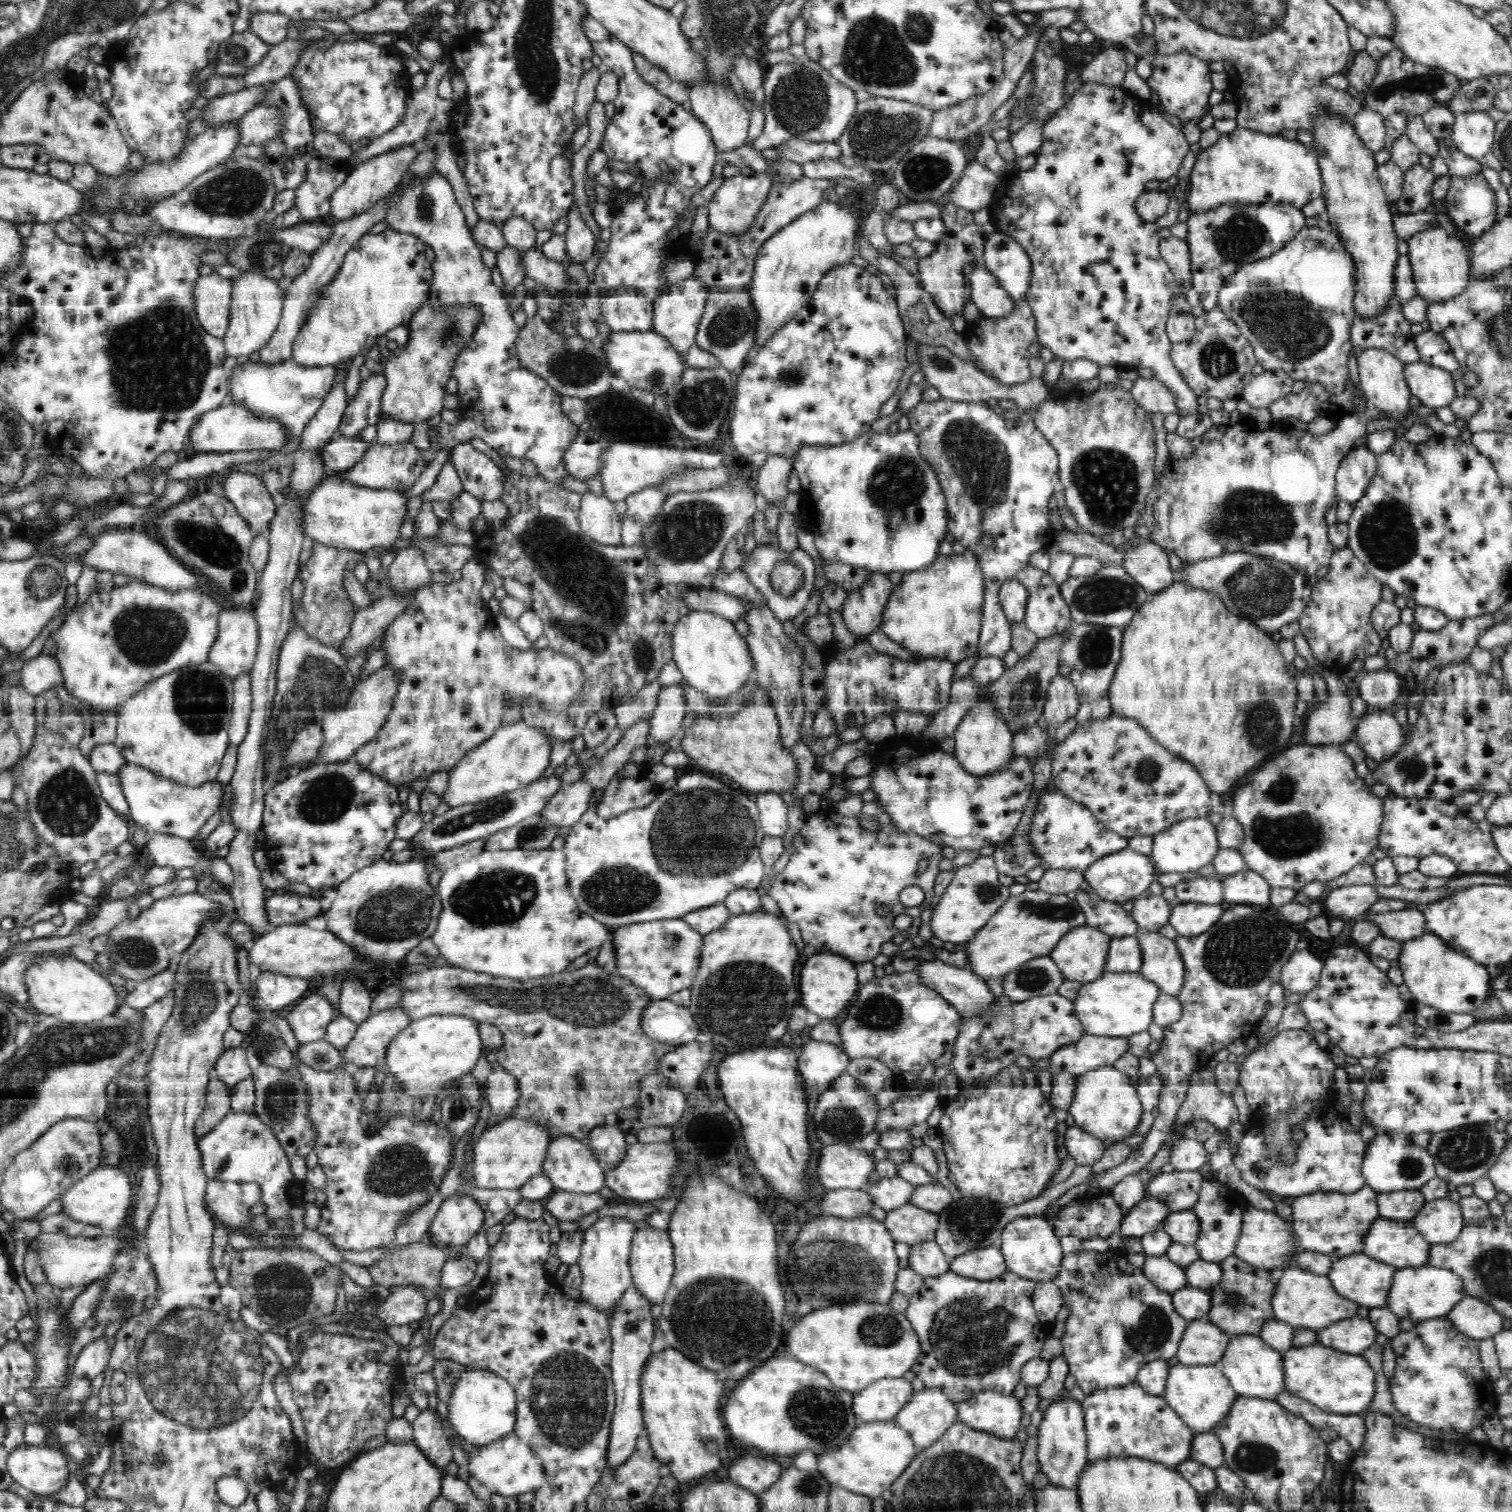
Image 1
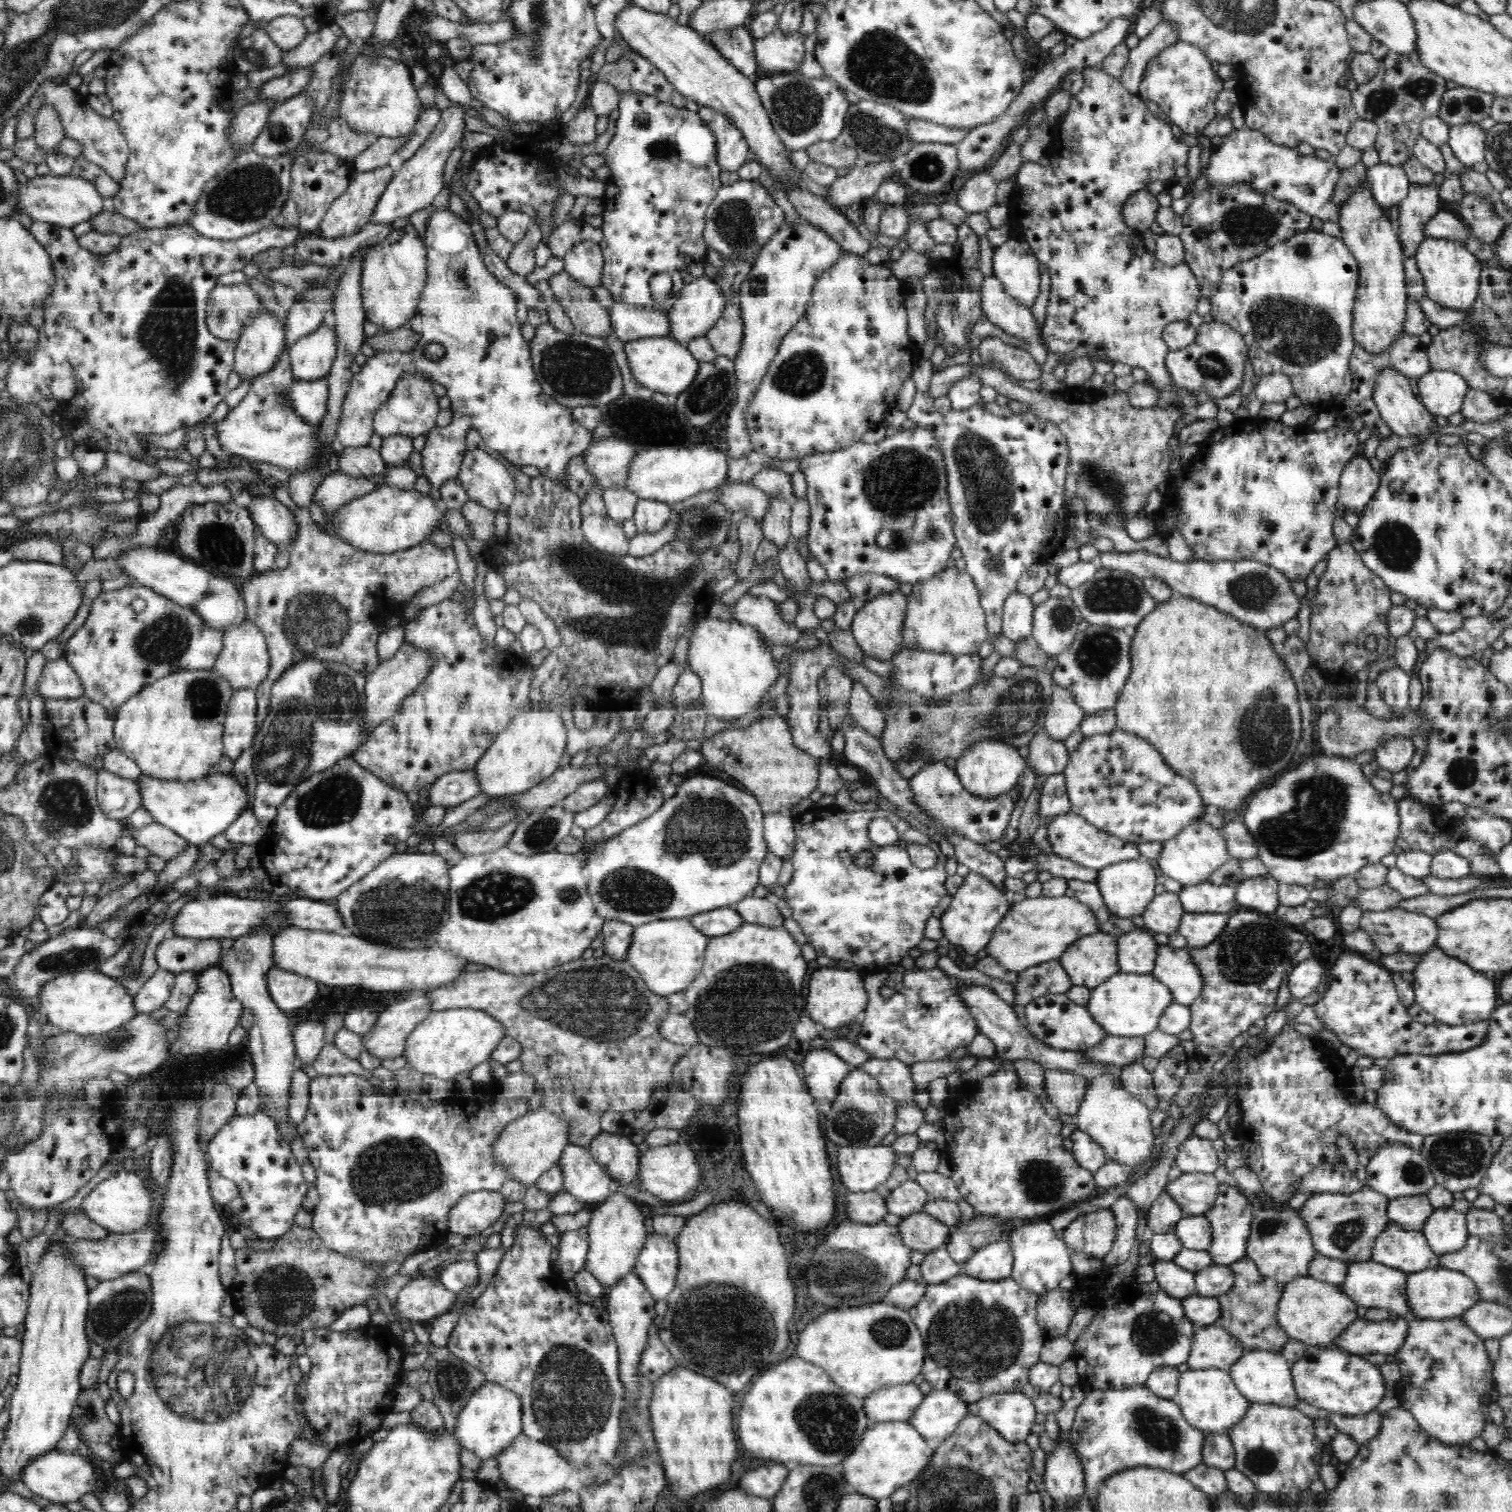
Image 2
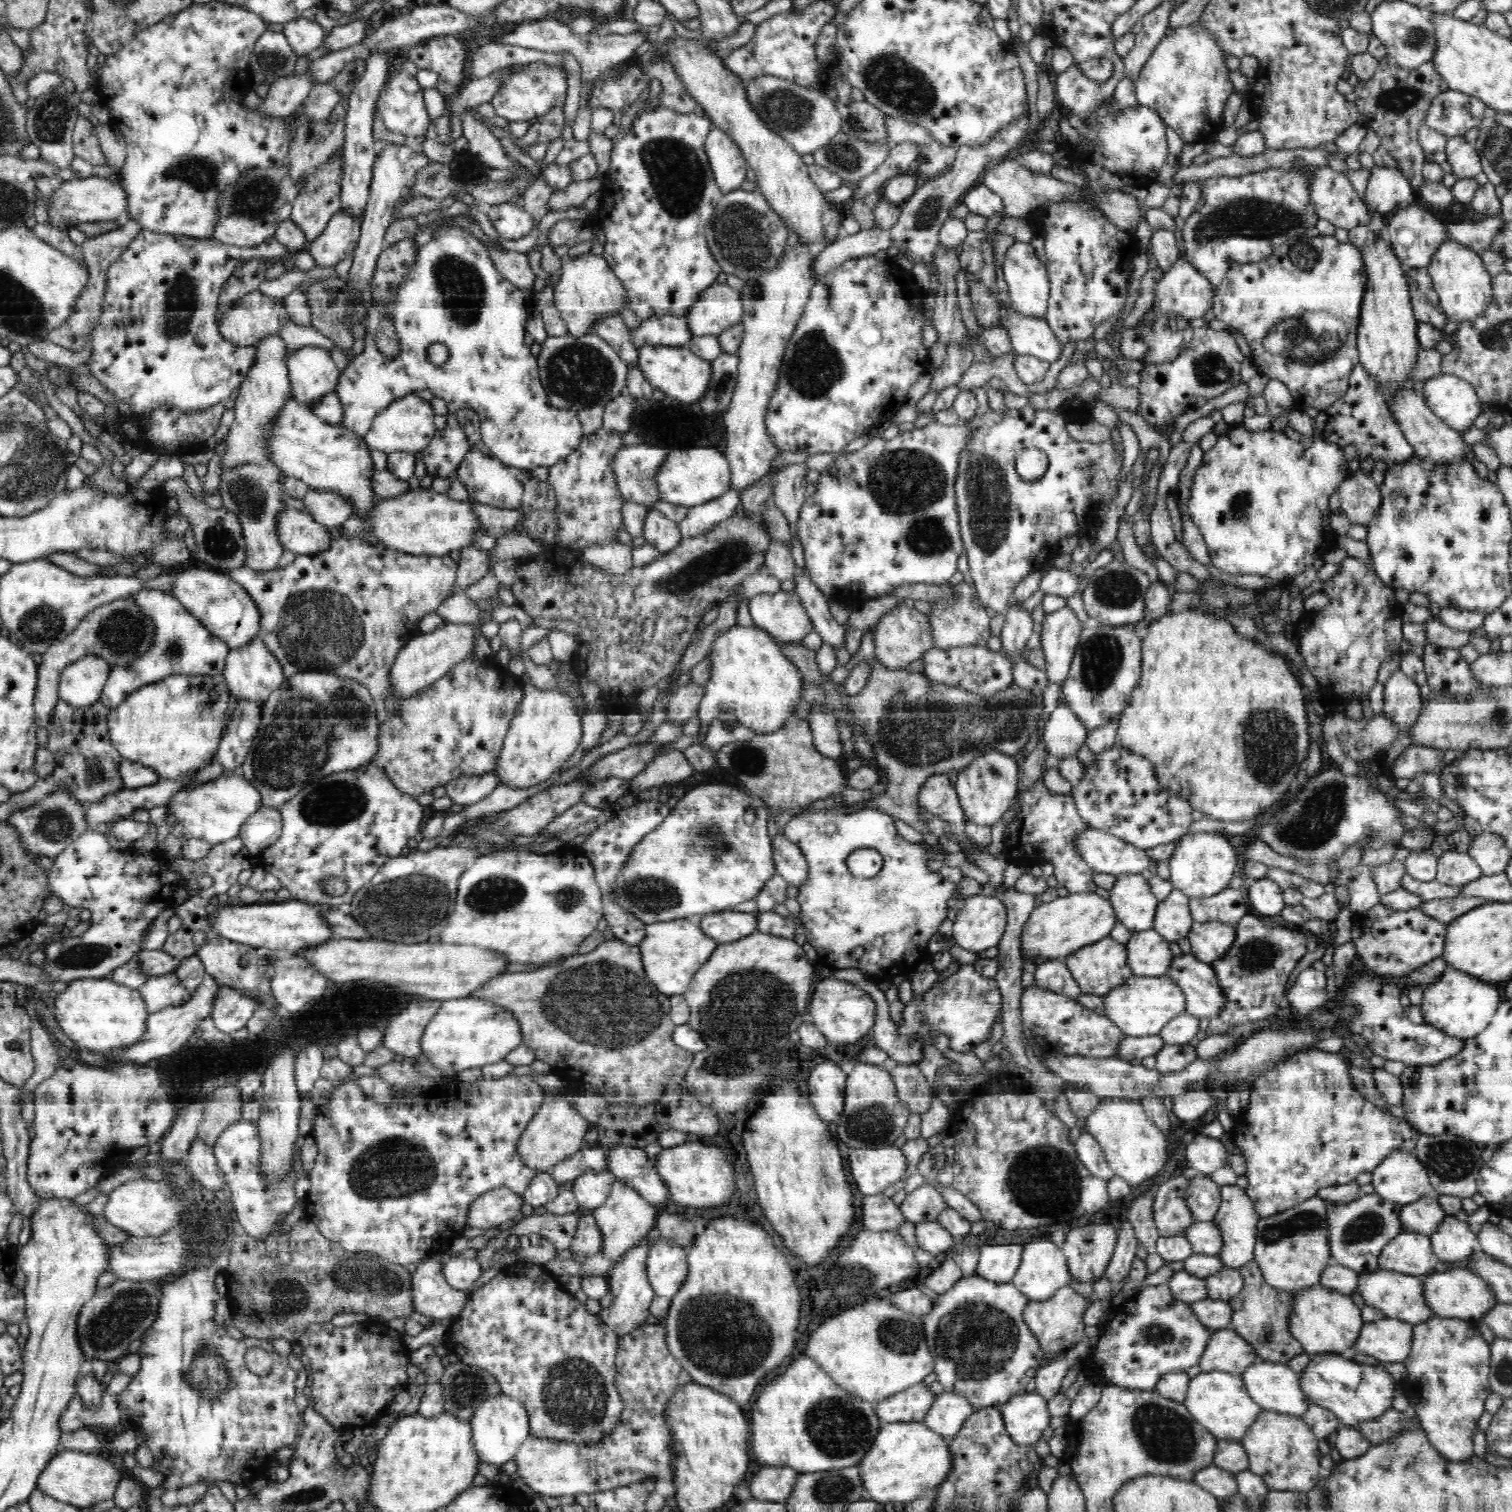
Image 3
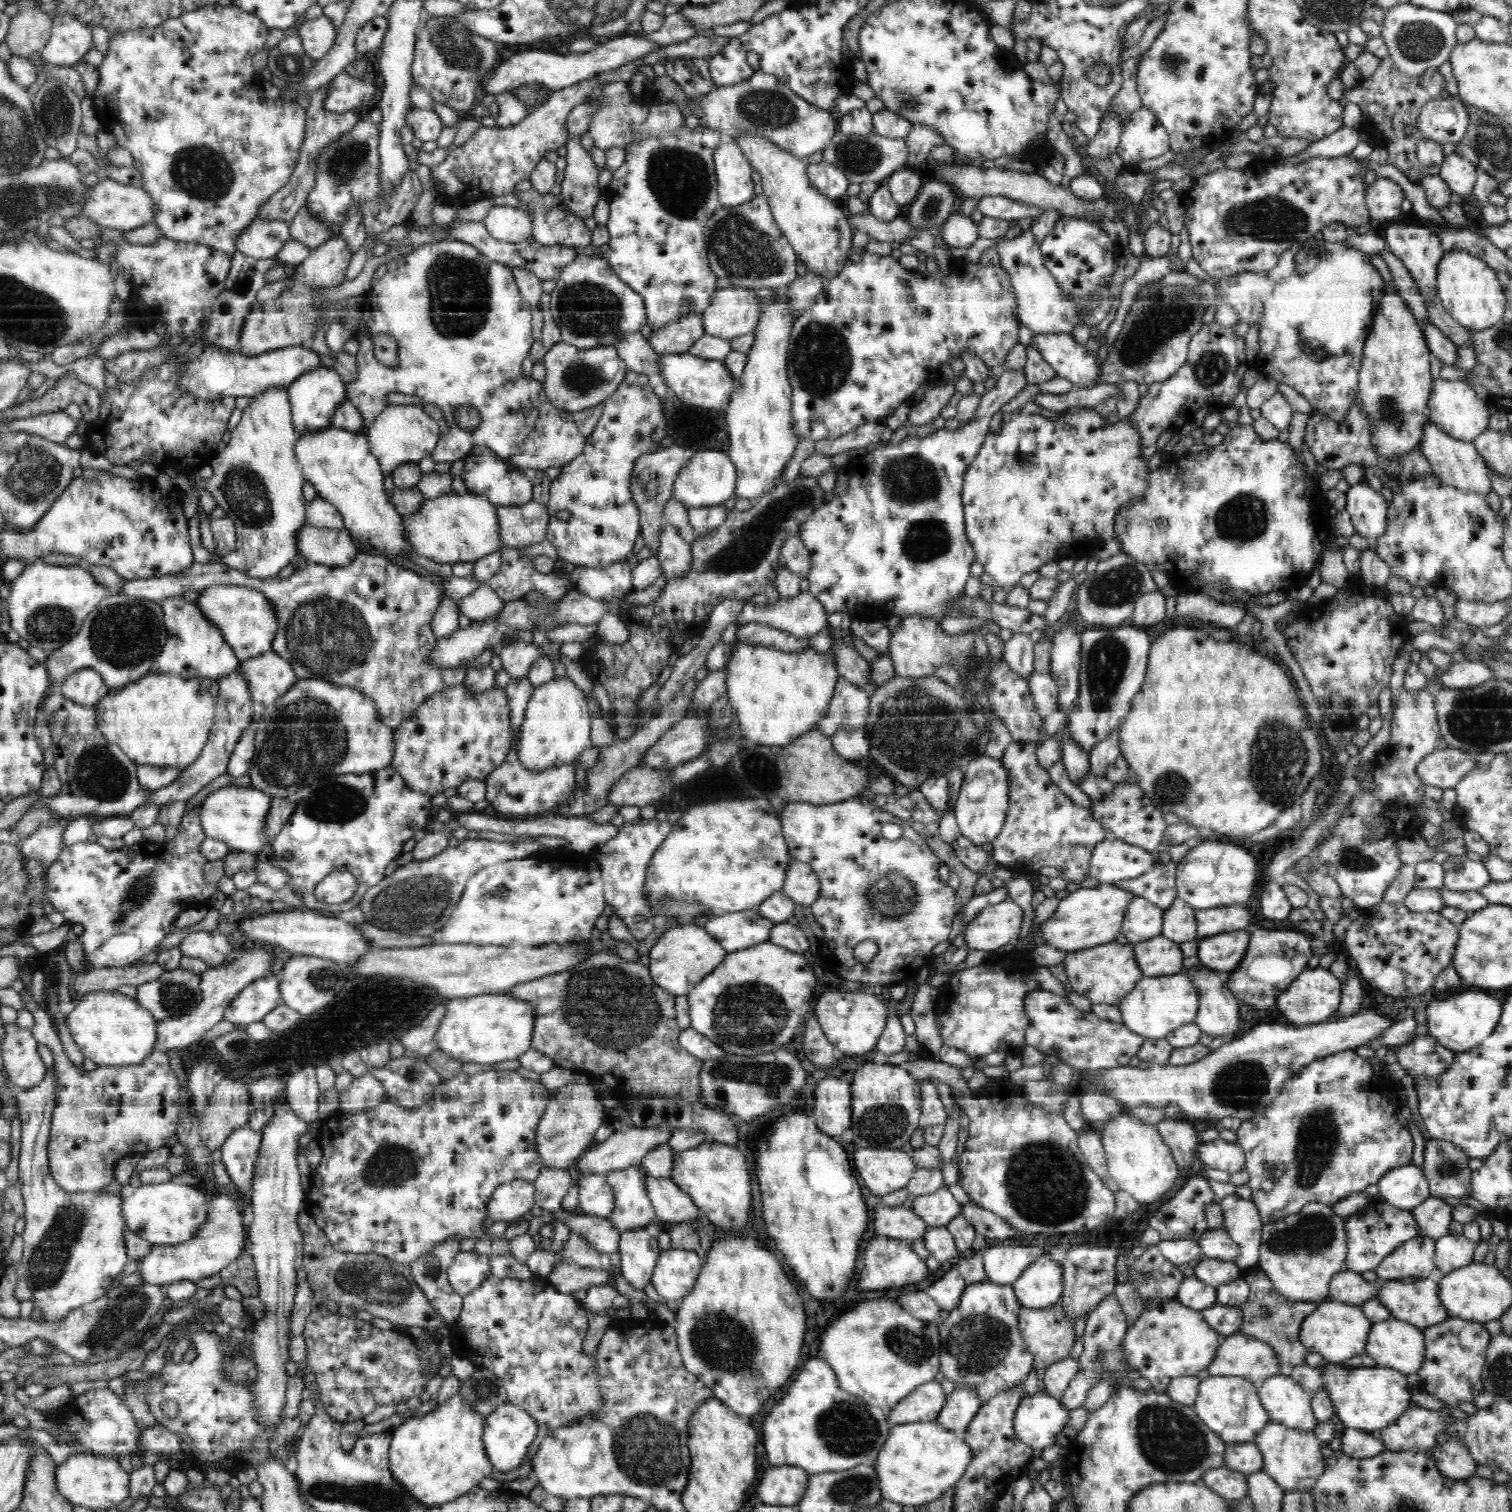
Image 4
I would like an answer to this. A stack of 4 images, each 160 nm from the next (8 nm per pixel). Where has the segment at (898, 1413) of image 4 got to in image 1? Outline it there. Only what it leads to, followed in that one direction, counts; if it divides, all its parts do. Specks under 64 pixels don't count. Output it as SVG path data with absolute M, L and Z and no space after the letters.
M904 1377L877 1380L853 1396L855 1417L862 1423L892 1420L914 1392Z

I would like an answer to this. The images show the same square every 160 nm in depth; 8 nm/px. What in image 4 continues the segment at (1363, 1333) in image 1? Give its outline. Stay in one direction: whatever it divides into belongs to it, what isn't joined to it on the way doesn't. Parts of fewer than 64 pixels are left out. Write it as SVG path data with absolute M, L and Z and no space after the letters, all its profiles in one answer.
M1390 1318L1384 1322L1374 1323L1367 1336L1365 1352L1372 1356L1377 1365L1390 1367L1405 1375L1418 1372L1425 1355L1424 1332L1412 1324Z

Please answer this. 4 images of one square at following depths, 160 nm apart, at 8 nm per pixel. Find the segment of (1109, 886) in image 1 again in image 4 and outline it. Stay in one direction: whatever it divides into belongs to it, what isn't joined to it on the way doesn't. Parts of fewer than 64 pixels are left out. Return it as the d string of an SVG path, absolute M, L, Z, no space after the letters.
M1135 896L1126 908L1121 933L1130 945L1146 942L1162 935L1163 916L1164 909L1144 897Z

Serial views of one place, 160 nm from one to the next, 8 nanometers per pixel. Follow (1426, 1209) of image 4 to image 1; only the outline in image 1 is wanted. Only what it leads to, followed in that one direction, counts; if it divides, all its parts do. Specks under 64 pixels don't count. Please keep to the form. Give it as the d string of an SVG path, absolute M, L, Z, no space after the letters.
M1419 1190L1377 1192L1376 1204L1381 1218L1411 1223L1424 1208L1426 1198Z

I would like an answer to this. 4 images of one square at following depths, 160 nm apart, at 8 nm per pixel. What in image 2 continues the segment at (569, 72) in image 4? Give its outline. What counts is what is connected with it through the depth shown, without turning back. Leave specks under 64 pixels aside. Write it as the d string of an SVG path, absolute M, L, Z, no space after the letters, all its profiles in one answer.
M454 105L442 110L442 118L436 130L426 139L426 142L409 158L402 168L393 176L380 200L371 214L371 223L391 223L403 216L410 217L413 212L421 208L428 208L436 194L444 188L444 170L450 152L457 146L459 140L467 130L464 124L463 110Z

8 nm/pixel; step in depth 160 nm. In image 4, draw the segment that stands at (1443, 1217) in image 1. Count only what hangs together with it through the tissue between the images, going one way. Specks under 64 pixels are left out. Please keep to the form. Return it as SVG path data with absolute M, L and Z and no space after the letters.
M1446 1234L1446 1236L1441 1236L1435 1239L1435 1248L1436 1270L1440 1271L1442 1276L1474 1263L1474 1242L1464 1235Z

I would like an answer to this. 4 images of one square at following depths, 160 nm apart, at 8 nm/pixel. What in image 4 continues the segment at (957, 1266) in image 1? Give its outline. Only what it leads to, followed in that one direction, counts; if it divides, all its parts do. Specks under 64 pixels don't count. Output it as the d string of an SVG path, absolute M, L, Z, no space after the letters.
M993 1244L984 1250L983 1264L988 1280L1012 1285L1026 1267L1034 1264L1047 1250L1038 1246Z

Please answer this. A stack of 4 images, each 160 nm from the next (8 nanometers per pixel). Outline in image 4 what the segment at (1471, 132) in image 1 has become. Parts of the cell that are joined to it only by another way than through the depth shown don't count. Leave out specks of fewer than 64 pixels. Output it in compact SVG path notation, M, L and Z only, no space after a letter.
M1452 152L1445 155L1439 175L1448 184L1450 190L1465 199L1474 188L1477 172L1476 164L1466 159L1464 155Z

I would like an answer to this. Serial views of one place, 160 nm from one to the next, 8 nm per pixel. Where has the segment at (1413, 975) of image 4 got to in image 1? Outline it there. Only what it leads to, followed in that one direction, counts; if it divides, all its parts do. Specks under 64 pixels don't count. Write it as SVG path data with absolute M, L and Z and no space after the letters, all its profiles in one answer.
M1420 908L1393 910L1390 912L1367 913L1364 918L1380 927L1380 934L1385 938L1406 943L1410 939L1419 938L1425 933L1426 917Z

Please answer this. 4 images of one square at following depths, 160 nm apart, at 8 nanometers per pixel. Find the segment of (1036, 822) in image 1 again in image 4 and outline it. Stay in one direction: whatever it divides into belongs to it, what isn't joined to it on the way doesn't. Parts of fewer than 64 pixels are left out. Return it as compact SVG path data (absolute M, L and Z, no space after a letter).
M1109 836L1093 849L1089 875L1101 884L1114 884L1142 876L1157 864L1150 851Z

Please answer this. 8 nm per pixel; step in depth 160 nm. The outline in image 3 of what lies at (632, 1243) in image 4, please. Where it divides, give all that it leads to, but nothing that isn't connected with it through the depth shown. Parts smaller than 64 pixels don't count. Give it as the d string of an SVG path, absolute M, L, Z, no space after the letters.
M647 1237L640 1241L641 1244L626 1252L625 1256L609 1269L606 1276L613 1300L610 1306L602 1308L600 1318L618 1337L626 1336L644 1325L650 1315L648 1308L656 1296L647 1275L648 1252L652 1246L648 1245Z

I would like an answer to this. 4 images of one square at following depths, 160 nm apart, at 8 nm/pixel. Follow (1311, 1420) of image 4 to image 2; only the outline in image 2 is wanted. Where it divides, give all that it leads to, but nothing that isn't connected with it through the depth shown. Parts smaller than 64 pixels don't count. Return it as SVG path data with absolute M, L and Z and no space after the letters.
M1249 1351L1243 1355L1228 1370L1236 1388L1252 1403L1273 1404L1281 1407L1297 1408L1300 1402L1295 1391L1291 1375L1291 1364L1281 1355L1272 1351Z

